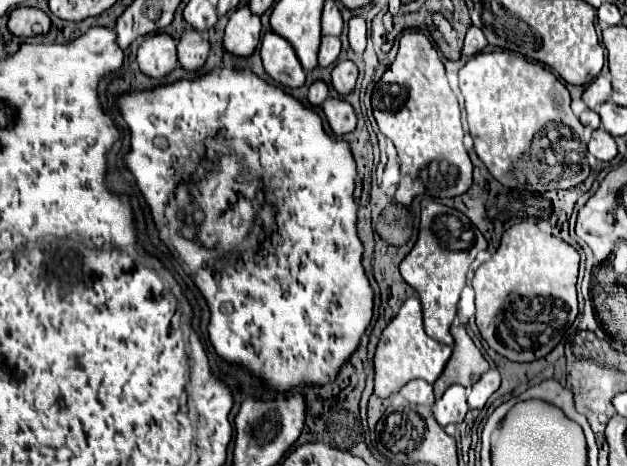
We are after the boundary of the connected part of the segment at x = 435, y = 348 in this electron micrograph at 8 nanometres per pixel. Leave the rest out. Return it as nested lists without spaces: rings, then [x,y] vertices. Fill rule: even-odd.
[[[409,297],[401,305],[399,313],[383,329],[381,339],[377,343],[375,357],[373,357],[375,395],[385,399],[385,397],[397,393],[411,379],[425,379],[427,383],[435,383],[435,379],[441,375],[449,357],[451,357],[451,347],[433,341],[423,329],[423,315],[421,315],[419,297]]]

